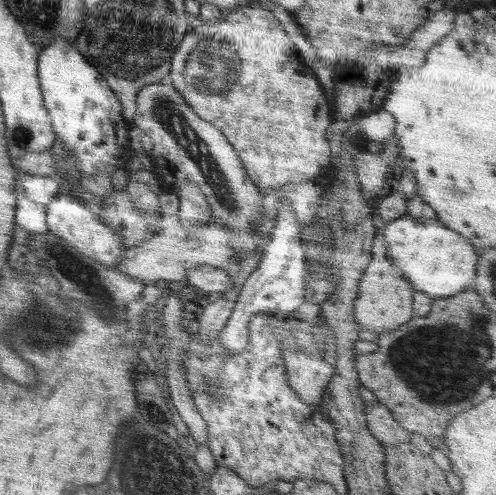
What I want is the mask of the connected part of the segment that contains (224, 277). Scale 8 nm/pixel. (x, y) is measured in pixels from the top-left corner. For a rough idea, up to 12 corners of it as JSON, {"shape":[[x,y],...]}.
{"shape":[[214,265],[192,268],[183,282],[208,293],[232,288],[228,271]]}

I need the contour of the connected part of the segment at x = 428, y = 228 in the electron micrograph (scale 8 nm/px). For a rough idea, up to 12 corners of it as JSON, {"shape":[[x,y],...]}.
{"shape":[[406,214],[382,229],[413,316],[476,276],[474,246]]}

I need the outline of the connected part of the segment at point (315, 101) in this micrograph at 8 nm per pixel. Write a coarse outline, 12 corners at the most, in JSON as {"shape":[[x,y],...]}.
{"shape":[[262,4],[192,23],[169,77],[266,190],[335,124]]}

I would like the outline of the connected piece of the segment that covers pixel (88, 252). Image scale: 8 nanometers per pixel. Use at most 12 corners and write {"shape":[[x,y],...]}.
{"shape":[[68,194],[45,205],[47,231],[116,269],[128,248]]}

